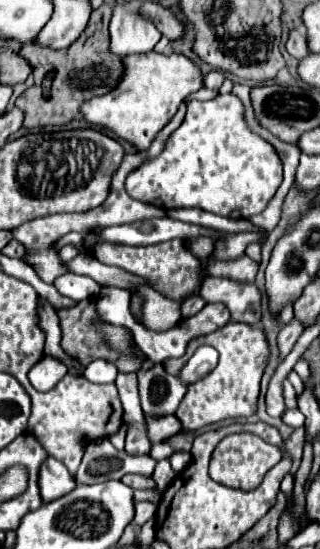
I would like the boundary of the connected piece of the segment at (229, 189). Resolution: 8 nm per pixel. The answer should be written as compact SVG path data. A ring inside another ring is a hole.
M219 93L217 97L213 97L213 99L209 99L209 101L189 101L189 103L187 103L187 115L185 115L185 119L183 119L181 127L171 133L171 137L165 141L163 151L161 151L157 157L145 159L135 171L131 171L131 173L127 175L127 179L125 179L125 189L127 189L127 193L129 193L133 199L143 201L143 203L151 203L151 205L161 207L161 209L169 210L175 209L175 207L199 207L199 209L203 209L203 211L209 211L209 213L215 213L215 215L221 215L221 217L245 219L245 217L251 217L251 215L257 215L257 213L265 211L265 207L267 207L269 201L273 199L273 195L275 195L275 191L277 191L282 180L282 163L279 163L279 157L275 155L275 149L273 149L267 141L263 141L259 135L255 135L255 133L251 133L251 131L247 129L245 119L243 119L243 105L239 103L239 99L235 99L235 95L231 95L231 93L229 93L229 95L221 95L221 93ZM175 193L183 193L183 201L175 201Z

